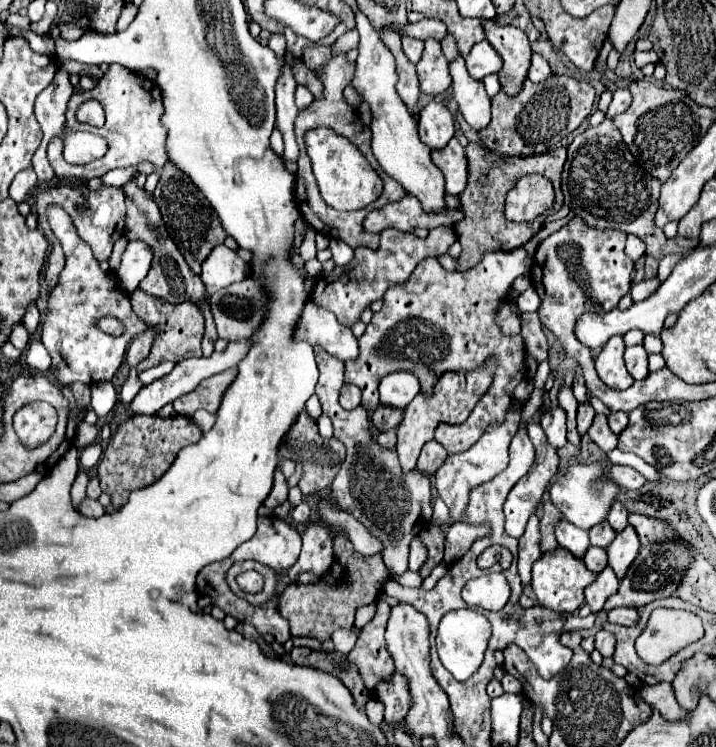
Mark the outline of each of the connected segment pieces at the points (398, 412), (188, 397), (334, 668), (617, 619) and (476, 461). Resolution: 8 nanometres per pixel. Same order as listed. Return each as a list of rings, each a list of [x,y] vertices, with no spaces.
[[[379,405],[371,415],[371,421],[379,431],[397,427],[401,423],[401,419],[403,419],[403,409],[389,409],[385,405]]]
[[[231,367],[223,373],[217,373],[205,381],[201,381],[197,385],[197,389],[193,389],[191,393],[185,393],[177,401],[173,401],[175,411],[183,413],[183,415],[193,415],[199,409],[217,413],[217,409],[221,405],[221,397],[227,391],[227,387],[233,383],[235,377],[237,377],[237,367]]]
[[[293,647],[291,651],[291,659],[295,663],[303,663],[303,665],[313,665],[317,669],[323,669],[335,677],[339,677],[345,687],[351,691],[351,695],[355,697],[355,705],[357,707],[365,707],[365,703],[371,699],[369,689],[365,689],[365,683],[361,681],[361,675],[357,673],[357,665],[353,665],[347,655],[343,653],[325,653],[323,649],[313,651],[307,647]]]
[[[617,607],[617,609],[609,611],[609,621],[625,625],[625,627],[633,627],[639,621],[639,611],[633,607]]]
[[[511,403],[509,407],[509,413],[505,413],[505,421],[503,423],[493,423],[489,425],[489,429],[483,433],[483,437],[471,445],[467,451],[463,453],[457,453],[457,455],[449,455],[447,461],[439,467],[439,471],[435,473],[435,485],[437,485],[437,491],[439,495],[443,497],[445,505],[449,507],[449,525],[457,523],[457,521],[463,521],[463,515],[465,515],[465,505],[469,501],[469,493],[471,489],[475,489],[477,485],[485,483],[485,481],[491,481],[497,473],[501,473],[507,465],[507,451],[509,451],[509,443],[513,439],[513,435],[517,433],[519,429],[519,423],[521,423],[521,409],[517,411]]]

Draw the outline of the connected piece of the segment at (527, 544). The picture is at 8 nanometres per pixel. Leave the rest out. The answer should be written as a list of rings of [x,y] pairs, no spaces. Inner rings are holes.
[[[543,501],[537,505],[535,515],[529,519],[525,533],[519,539],[519,575],[521,575],[523,585],[531,583],[531,567],[543,555],[541,547],[539,547],[541,545],[541,531],[539,531],[541,505],[543,505]]]

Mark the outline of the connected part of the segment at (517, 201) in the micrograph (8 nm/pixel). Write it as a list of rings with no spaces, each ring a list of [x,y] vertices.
[[[541,174],[522,176],[505,197],[507,221],[533,221],[553,205],[552,183]]]

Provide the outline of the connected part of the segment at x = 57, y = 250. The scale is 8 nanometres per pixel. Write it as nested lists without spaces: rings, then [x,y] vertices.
[[[59,185],[59,187],[49,187],[49,189],[35,187],[33,189],[33,199],[35,199],[33,207],[35,207],[37,217],[39,217],[39,229],[45,233],[45,237],[53,245],[53,249],[49,253],[47,273],[45,273],[45,281],[47,281],[49,287],[55,287],[57,285],[57,277],[59,277],[59,273],[65,267],[63,249],[61,249],[57,237],[53,235],[53,231],[49,229],[49,223],[47,223],[45,209],[47,209],[49,203],[59,203],[71,215],[71,219],[73,219],[73,223],[75,223],[81,239],[91,245],[91,249],[93,249],[93,253],[95,253],[95,257],[99,261],[109,259],[111,249],[113,249],[113,243],[123,235],[123,229],[125,229],[125,195],[123,195],[123,187],[103,185],[97,191],[91,191],[87,185],[81,185],[81,187],[75,187],[75,185]]]

